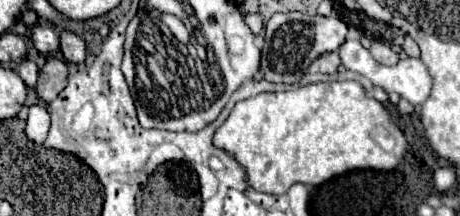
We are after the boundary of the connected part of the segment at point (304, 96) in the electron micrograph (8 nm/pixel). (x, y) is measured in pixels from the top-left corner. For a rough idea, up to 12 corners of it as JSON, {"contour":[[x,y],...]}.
{"contour":[[355,82],[237,102],[213,144],[267,194],[391,172],[407,138]]}

